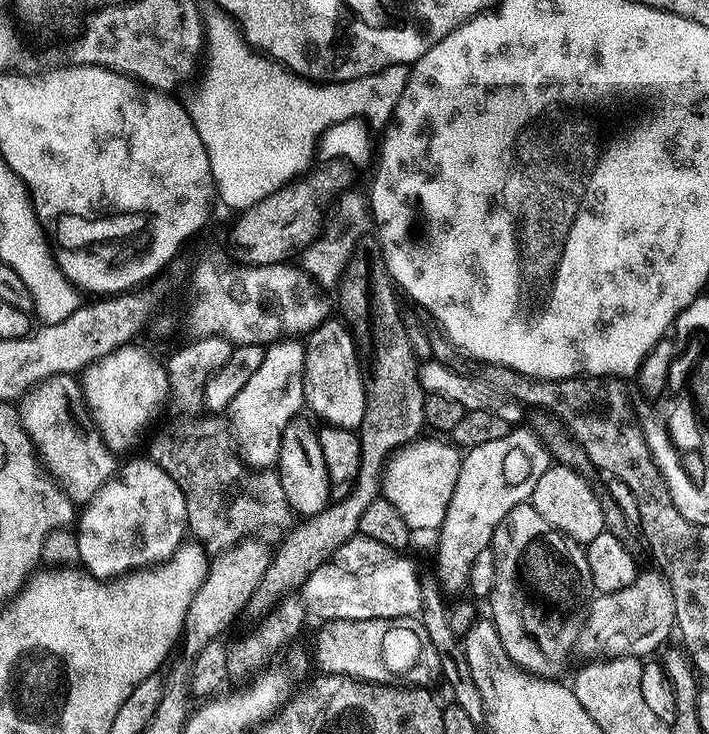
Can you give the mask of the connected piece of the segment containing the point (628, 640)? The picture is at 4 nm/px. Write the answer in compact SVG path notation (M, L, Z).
M641 571L632 585L616 593L597 595L587 605L586 617L575 643L582 655L590 656L586 658L648 658L655 648L665 647L663 644L667 642L668 635L672 630L674 632L676 607L667 583L655 571L652 572Z

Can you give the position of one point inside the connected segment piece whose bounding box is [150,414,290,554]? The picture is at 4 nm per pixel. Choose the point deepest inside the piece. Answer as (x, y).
(226, 501)

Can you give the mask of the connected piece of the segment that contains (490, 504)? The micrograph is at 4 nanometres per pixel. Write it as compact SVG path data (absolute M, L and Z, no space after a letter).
M520 426L511 429L508 435L498 440L484 442L469 449L461 459L458 479L454 484L454 492L450 502L447 503L446 518L443 519L436 535L436 565L434 571L440 579L441 593L459 597L459 592L469 587L468 575L474 558L482 554L482 550L492 547L493 532L496 527L503 523L503 520L516 505L527 503L533 494L533 490L538 484L538 479L551 467L552 457L548 453L540 437L529 427Z

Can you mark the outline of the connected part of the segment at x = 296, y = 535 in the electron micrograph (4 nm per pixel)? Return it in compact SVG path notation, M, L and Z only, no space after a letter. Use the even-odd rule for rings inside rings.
M378 372L378 376L374 376L374 378L380 378L380 380L372 380L372 386L370 386L370 394L364 394L364 417L362 418L362 422L360 423L358 429L358 435L360 438L360 465L358 466L358 478L354 482L354 486L350 490L350 494L346 494L346 498L342 498L341 500L332 500L321 512L318 514L314 514L313 516L307 517L306 522L300 522L300 525L297 528L289 527L287 531L288 533L284 536L284 541L281 542L280 545L274 548L274 551L271 553L271 560L268 564L268 569L265 574L262 576L261 582L258 584L257 589L253 591L253 596L251 596L247 607L246 612L247 615L251 615L256 622L263 621L264 617L269 616L273 610L275 610L276 605L280 603L281 600L284 599L285 596L295 593L297 590L300 590L307 579L310 578L312 574L314 574L314 570L317 570L323 564L329 563L335 557L336 552L342 546L342 542L346 542L350 539L351 536L357 535L359 533L359 522L362 519L362 514L366 510L366 506L370 505L370 502L374 502L377 497L381 495L382 492L382 477L384 474L384 465L388 461L388 457L392 455L393 452L396 452L397 449L403 448L404 445L412 443L413 440L417 439L421 435L420 432L426 428L425 416L424 416L424 405L426 403L426 394L423 390L394 390L394 386L390 386L390 384L394 384L394 382L390 382L390 376L384 376L386 372Z

